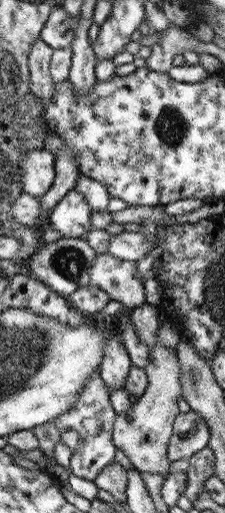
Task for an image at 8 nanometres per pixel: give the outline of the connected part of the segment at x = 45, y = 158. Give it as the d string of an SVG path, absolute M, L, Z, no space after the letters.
M45 149L27 151L19 167L22 192L31 197L43 197L55 178L54 155Z

